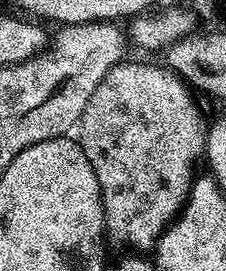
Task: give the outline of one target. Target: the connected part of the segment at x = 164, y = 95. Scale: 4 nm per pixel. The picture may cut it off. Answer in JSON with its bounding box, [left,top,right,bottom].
[78,61,208,249]

